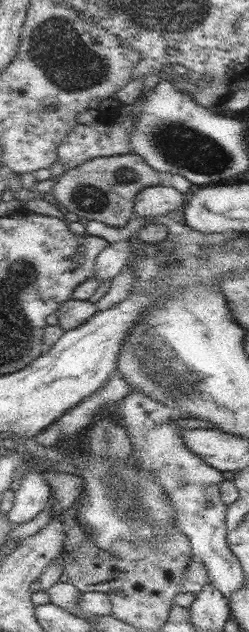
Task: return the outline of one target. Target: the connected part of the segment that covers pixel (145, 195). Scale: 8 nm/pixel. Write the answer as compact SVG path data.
M156 185L146 188L136 200L137 214L141 217L173 216L186 203L186 195L176 186Z

